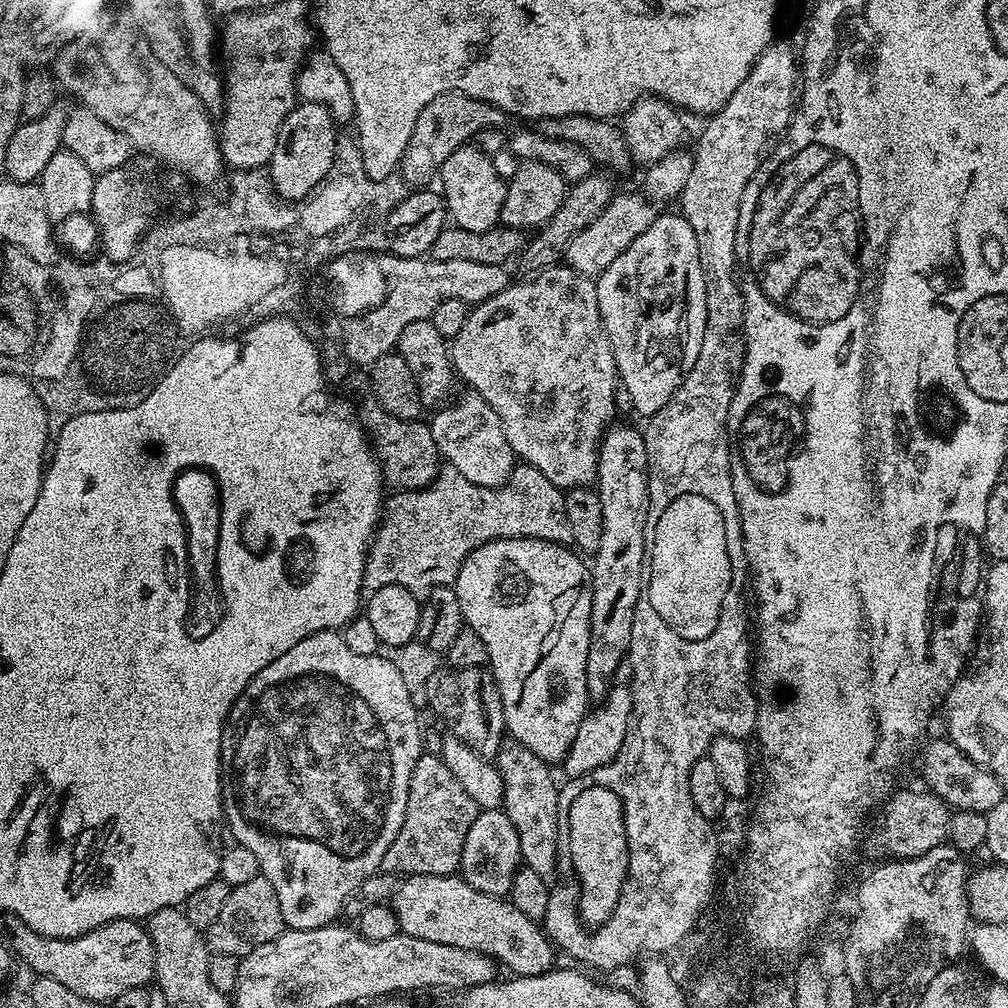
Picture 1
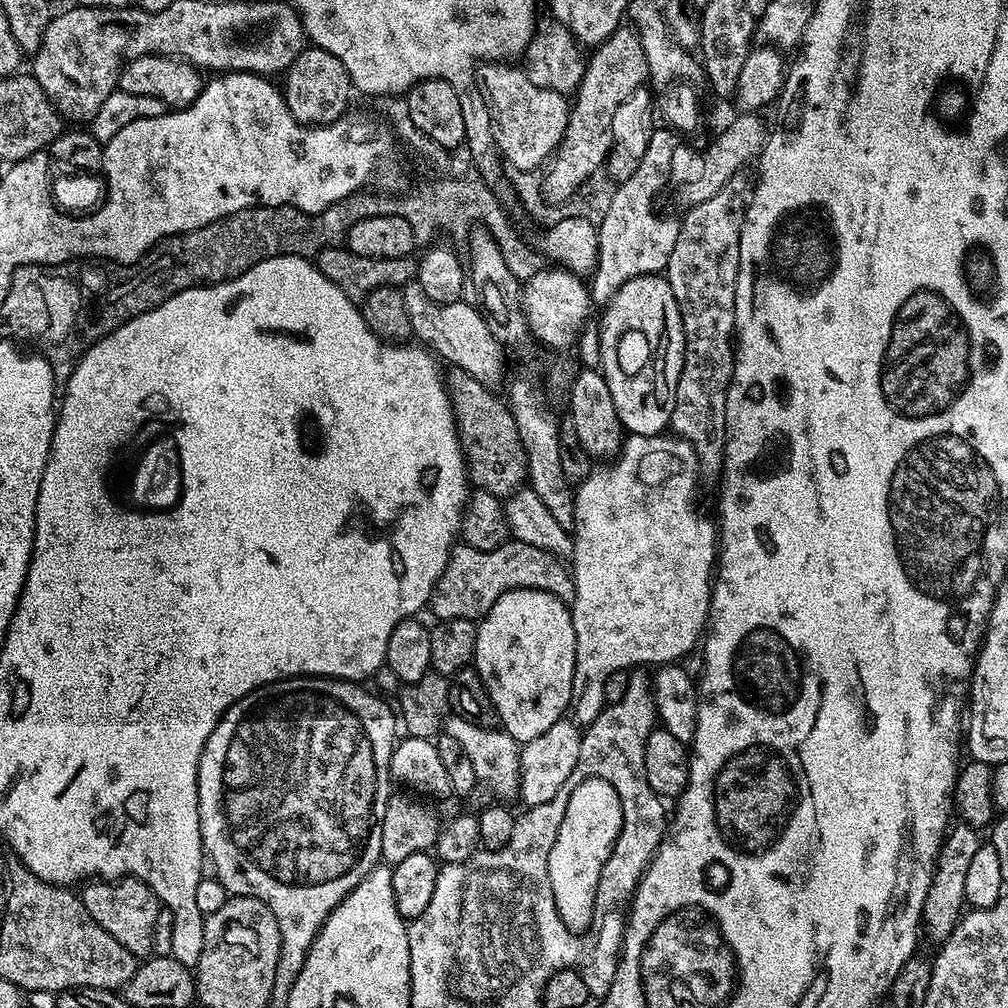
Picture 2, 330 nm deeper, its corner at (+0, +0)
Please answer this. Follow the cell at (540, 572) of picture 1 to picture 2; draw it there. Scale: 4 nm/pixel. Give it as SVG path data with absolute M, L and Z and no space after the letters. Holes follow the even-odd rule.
M515 588L498 602L482 618L482 626L476 629L476 655L474 667L480 675L488 697L496 708L499 727L517 742L533 740L538 734L546 734L569 711L572 703L576 639L574 622L569 605L563 604L554 594L533 588Z

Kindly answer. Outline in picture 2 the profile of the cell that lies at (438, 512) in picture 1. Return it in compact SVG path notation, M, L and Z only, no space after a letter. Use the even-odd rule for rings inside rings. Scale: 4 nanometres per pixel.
M509 539L508 543L498 546L494 550L474 550L470 545L460 542L455 545L446 562L446 570L436 580L436 588L432 591L430 609L436 615L437 621L442 620L471 620L479 621L492 609L494 602L502 598L515 588L533 588L534 590L546 590L550 594L558 597L563 604L571 605L574 594L576 593L576 582L572 579L572 573L567 567L564 568L559 559L546 550L539 549L537 546L524 545L523 542Z

